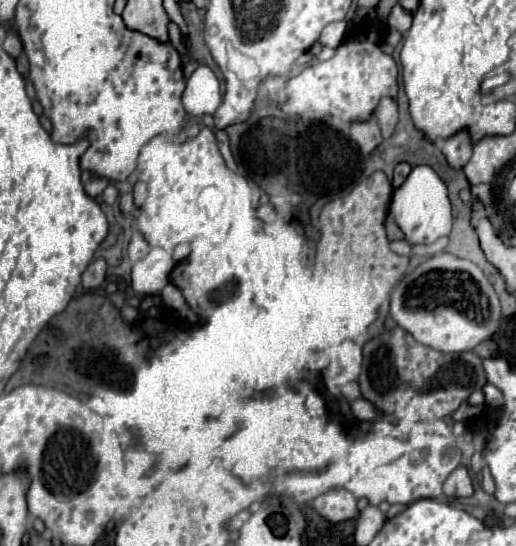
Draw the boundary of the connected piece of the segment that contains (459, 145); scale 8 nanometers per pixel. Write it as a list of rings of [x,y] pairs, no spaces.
[[[458,132],[456,136],[444,140],[442,146],[442,154],[446,156],[446,162],[454,168],[454,170],[462,170],[466,166],[466,162],[470,160],[472,154],[472,142],[468,132]]]

